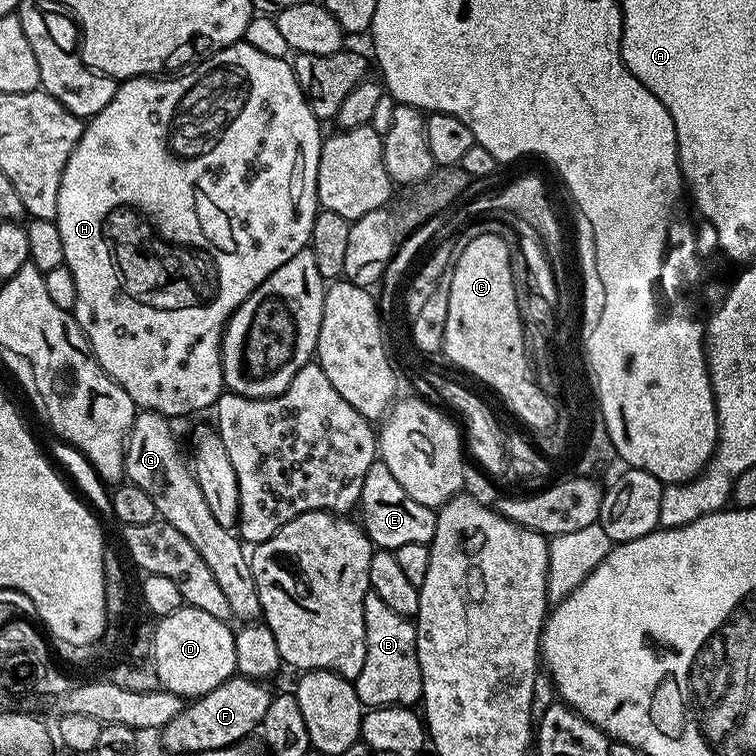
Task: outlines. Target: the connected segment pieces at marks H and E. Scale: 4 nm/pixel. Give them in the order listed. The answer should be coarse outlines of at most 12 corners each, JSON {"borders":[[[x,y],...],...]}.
{"borders":[[[243,42],[134,76],[55,222],[75,327],[169,418],[309,247],[321,121]],[[382,463],[358,505],[380,550],[431,544],[436,512],[414,502]]]}

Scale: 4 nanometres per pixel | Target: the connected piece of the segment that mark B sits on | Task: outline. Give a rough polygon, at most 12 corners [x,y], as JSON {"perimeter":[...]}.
{"perimeter":[[371,590],[365,709],[421,703],[416,626]]}

